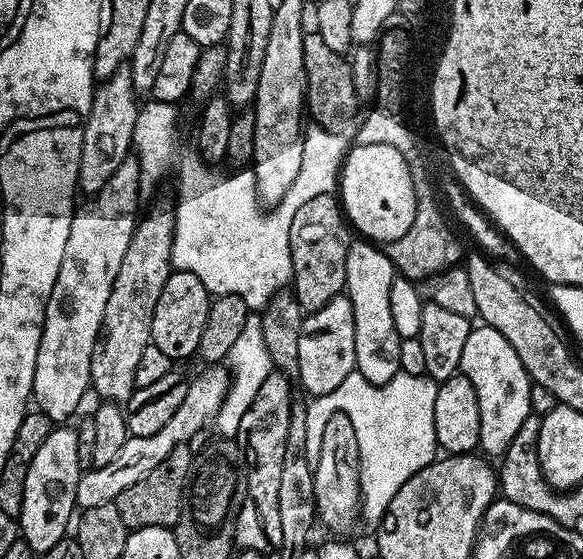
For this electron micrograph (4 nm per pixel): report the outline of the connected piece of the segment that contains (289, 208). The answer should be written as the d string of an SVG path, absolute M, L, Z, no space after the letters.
M315 123L309 124L304 130L304 146L302 147L302 167L298 167L298 175L294 175L294 183L290 183L290 187L286 191L286 195L280 201L275 202L271 206L269 213L264 213L260 217L260 205L262 206L262 198L256 193L256 175L251 168L240 167L235 171L237 173L228 173L223 177L220 173L208 173L209 166L205 164L199 156L184 157L180 161L180 198L174 204L174 212L176 215L176 226L174 227L174 235L172 236L172 267L173 270L181 269L182 271L191 271L194 275L198 275L198 279L202 279L202 283L208 288L209 294L216 297L224 295L238 295L252 311L263 311L263 309L271 303L273 297L281 292L291 282L292 279L292 260L290 259L290 222L294 219L294 215L309 199L315 199L318 195L326 195L327 193L336 193L340 184L340 170L344 168L344 159L350 148L349 142L344 142L343 132L324 129L321 125Z

